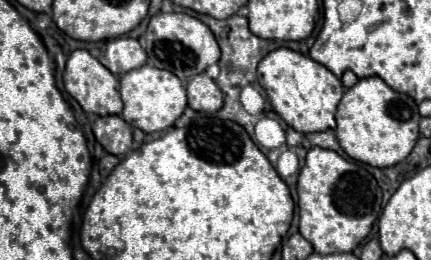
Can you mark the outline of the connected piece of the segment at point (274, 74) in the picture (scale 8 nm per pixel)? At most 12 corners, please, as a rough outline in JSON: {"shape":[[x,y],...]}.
{"shape":[[276,48],[256,70],[272,110],[298,132],[336,128],[342,82]]}

